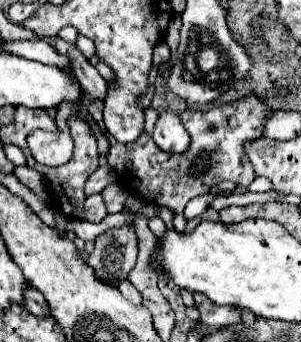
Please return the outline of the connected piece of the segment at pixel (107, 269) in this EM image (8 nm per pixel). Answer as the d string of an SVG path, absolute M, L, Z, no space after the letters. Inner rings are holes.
M130 224L98 236L94 242L94 250L92 254L88 254L86 262L90 264L98 280L118 286L128 278L128 272L136 264L136 256L138 240L134 234L134 224Z

